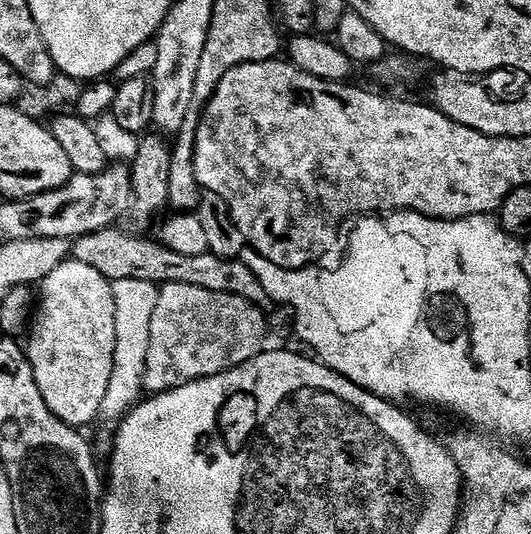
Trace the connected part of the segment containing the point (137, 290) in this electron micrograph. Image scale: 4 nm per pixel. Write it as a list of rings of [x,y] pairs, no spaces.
[[[113,280],[112,293],[116,311],[114,374],[110,374],[110,387],[106,390],[106,398],[102,398],[99,419],[115,425],[123,420],[142,399],[146,350],[150,350],[150,318],[154,318],[154,306],[158,306],[160,288],[150,282]]]

